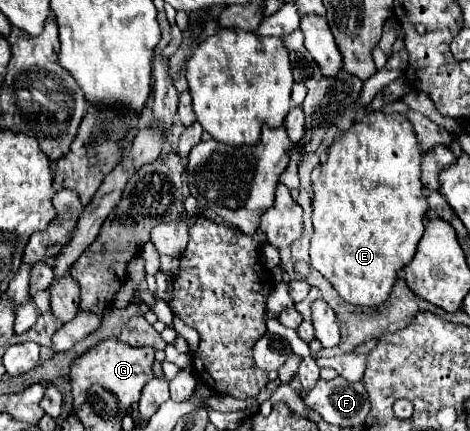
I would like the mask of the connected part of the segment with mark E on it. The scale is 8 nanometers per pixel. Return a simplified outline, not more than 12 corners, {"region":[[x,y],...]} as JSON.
{"region":[[400,113],[336,137],[314,187],[312,267],[384,305],[428,211]]}

